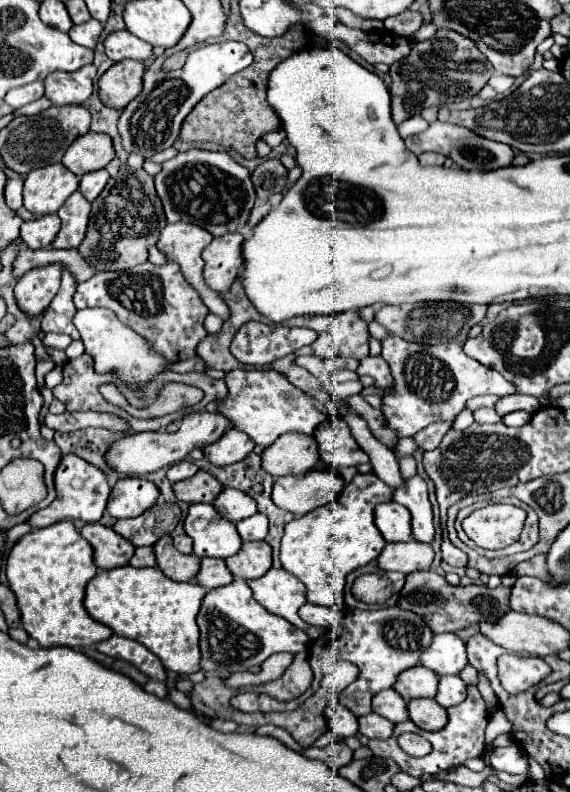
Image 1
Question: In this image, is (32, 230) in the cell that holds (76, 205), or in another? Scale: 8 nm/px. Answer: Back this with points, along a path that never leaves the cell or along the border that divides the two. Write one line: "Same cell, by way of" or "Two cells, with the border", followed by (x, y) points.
Two cells, with the border (50, 247), (52, 241), (54, 241), (54, 239), (56, 238), (58, 231), (60, 231), (61, 229), (61, 219), (58, 217), (57, 214)

